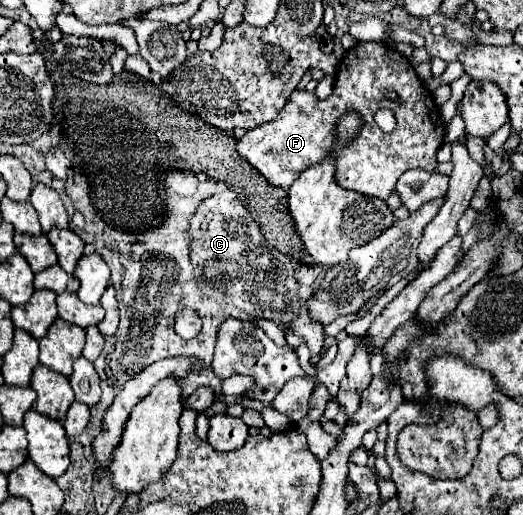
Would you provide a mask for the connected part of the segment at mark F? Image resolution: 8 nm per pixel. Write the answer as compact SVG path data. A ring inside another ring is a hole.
M361 41L351 51L345 53L343 61L337 67L335 89L329 99L319 101L309 91L295 89L289 103L277 115L277 119L247 131L237 141L237 151L245 157L271 185L289 189L291 183L305 171L309 165L315 165L325 157L325 149L329 149L335 141L333 129L339 117L345 111L355 111L363 117L365 125L359 135L347 147L337 149L335 165L337 165L337 183L345 189L353 189L357 193L385 199L393 193L397 179L413 167L421 167L425 171L435 171L437 159L435 153L443 145L445 123L439 117L439 109L431 99L431 91L427 91L425 83L417 77L413 65L395 50L377 41ZM385 89L395 89L399 99L387 101L383 97ZM381 109L391 109L397 119L397 127L391 133L383 133L379 125L373 121L373 115Z

